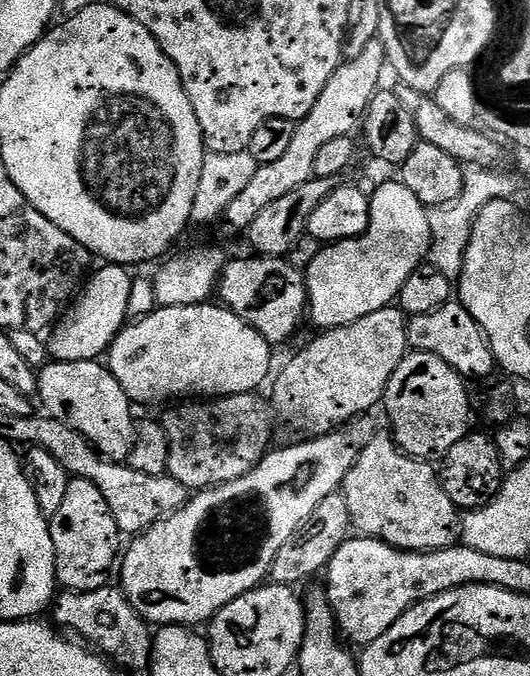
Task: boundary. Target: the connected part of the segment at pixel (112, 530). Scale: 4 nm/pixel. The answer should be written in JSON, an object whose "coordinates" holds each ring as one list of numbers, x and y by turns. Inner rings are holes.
{"coordinates":[[69,479,62,506,50,518,48,529,54,542,56,582,61,589,93,592,109,587,108,575,113,575,122,552,122,533,118,522,114,522,114,514,110,514,110,506,106,506,106,498,102,498,102,490,94,482]]}

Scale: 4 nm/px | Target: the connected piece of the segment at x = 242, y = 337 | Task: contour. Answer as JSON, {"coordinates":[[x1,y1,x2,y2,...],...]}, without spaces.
{"coordinates":[[212,303,175,304,169,308,160,306,146,318,132,320,121,328,116,341,106,353,106,366,114,374,114,378,118,378,118,386,126,390,133,405,167,405,181,398,215,398,257,391,256,387,267,378,268,371,272,368,273,349,266,338,258,334,258,330,242,322,238,314,219,303]]}

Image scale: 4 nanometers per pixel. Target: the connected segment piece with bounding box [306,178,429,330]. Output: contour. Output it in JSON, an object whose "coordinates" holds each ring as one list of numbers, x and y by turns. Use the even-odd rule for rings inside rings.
{"coordinates":[[399,179,377,183,376,192,371,195,368,205,368,228,358,238,338,240,321,247,324,249,306,267,307,315,310,320,320,330,341,328,350,322,358,322,358,318,366,318,366,314,374,314,374,310,389,307,399,297,406,278,414,274,418,265,425,263,428,241,428,209,424,204,418,202,418,198,414,198,413,192,406,190]]}

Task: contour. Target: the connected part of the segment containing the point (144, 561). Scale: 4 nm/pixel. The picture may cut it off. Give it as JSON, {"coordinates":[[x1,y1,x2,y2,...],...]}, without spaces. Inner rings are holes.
{"coordinates":[[368,418,350,420,324,436,304,438,292,442,296,444,289,448,269,451,260,465,250,470,250,474,234,478,234,482,197,491,177,512,149,526,133,539,136,541,129,548,127,545,123,549,122,563,118,568,118,584,124,597,149,625,207,625,218,614,218,610,222,610,222,606,261,587,269,579,274,554,278,554,278,550,288,544,302,522,314,514,322,498,330,498,330,494,341,491,346,474,350,474,373,435,374,429]]}

